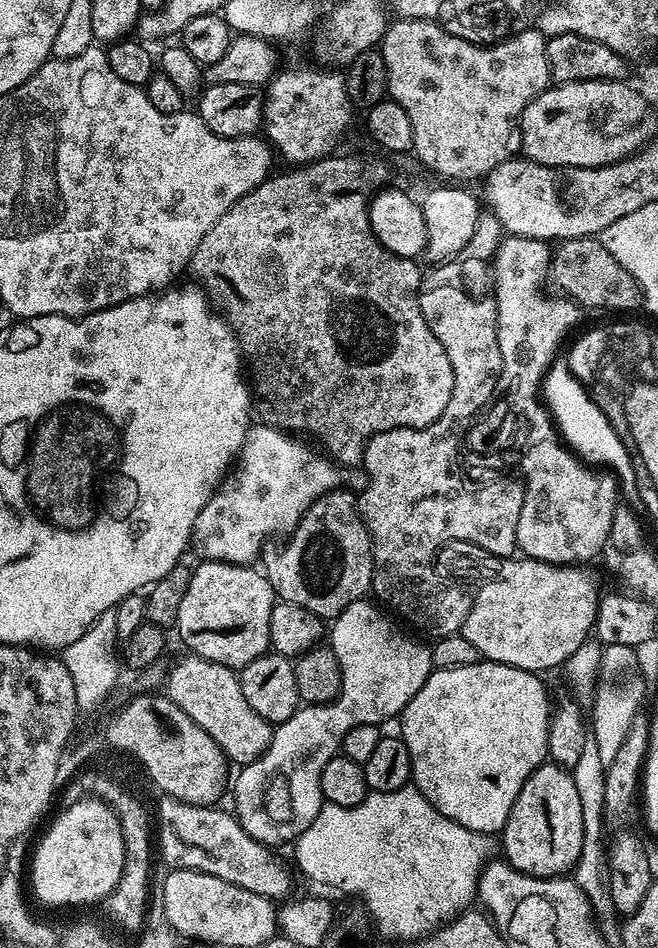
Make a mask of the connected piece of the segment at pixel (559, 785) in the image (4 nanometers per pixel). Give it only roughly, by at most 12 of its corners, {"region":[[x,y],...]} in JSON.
{"region":[[545,762],[510,810],[503,859],[563,877],[582,854],[569,769]]}

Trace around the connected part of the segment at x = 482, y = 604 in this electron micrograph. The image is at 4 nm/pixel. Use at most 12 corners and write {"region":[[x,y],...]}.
{"region":[[496,558],[462,635],[485,661],[559,669],[593,631],[580,566]]}

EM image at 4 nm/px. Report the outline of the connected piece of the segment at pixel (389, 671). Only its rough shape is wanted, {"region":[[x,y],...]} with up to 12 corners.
{"region":[[368,598],[331,621],[335,700],[297,708],[235,773],[234,815],[291,845],[354,726],[399,717],[434,670]]}

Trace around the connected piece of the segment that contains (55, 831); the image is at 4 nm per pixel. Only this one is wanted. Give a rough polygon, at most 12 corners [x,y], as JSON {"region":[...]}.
{"region":[[100,800],[63,810],[32,856],[56,908],[103,901],[124,865]]}

